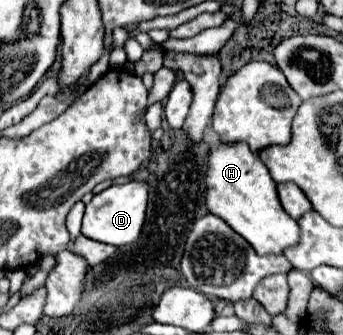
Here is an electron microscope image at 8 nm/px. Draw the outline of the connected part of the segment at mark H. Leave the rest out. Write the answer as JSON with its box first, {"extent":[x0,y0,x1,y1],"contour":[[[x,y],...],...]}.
{"extent":[206,143,300,255],"contour":[[[232,143],[214,147],[210,151],[210,165],[206,175],[208,211],[220,215],[236,233],[240,233],[258,255],[282,255],[284,249],[300,241],[300,225],[292,219],[276,193],[276,183],[268,167],[246,143]]]}

